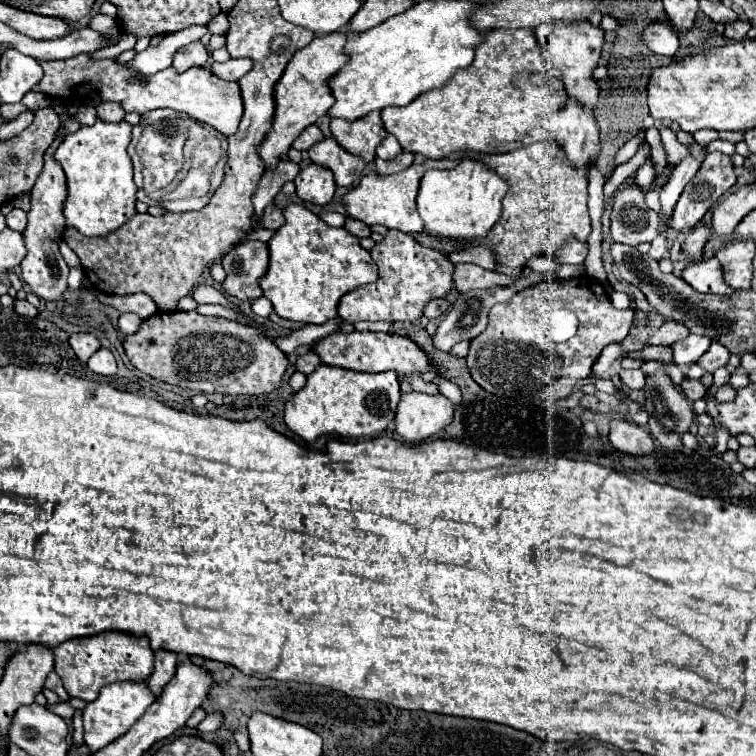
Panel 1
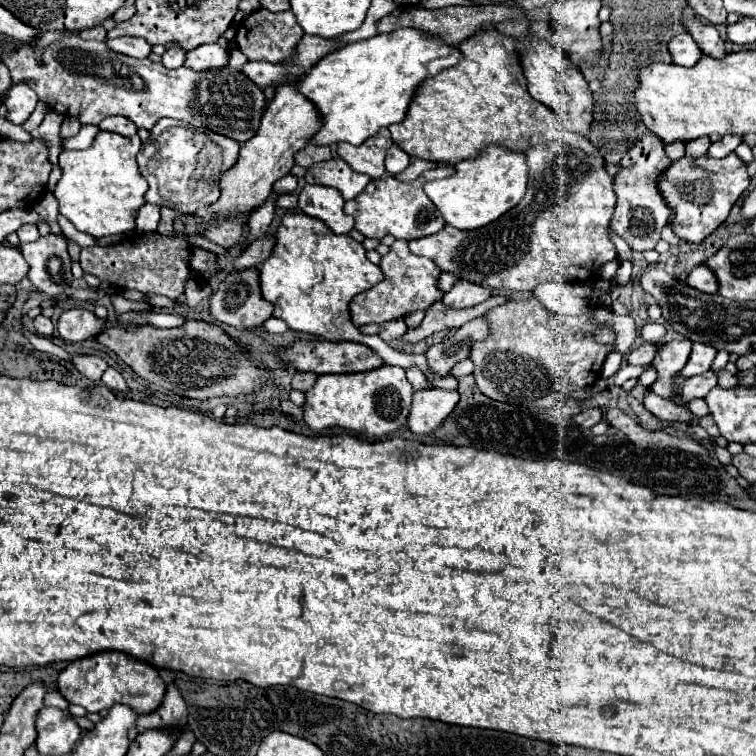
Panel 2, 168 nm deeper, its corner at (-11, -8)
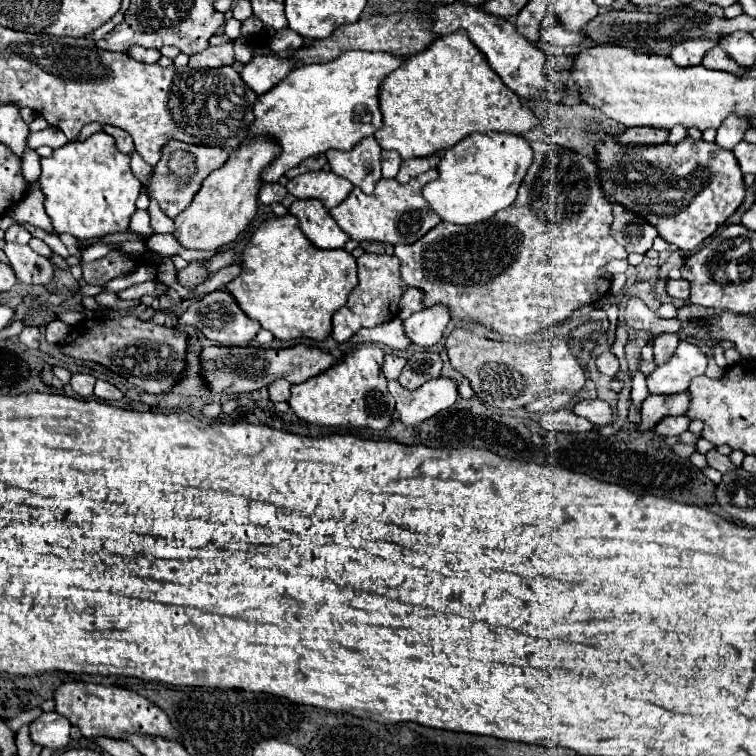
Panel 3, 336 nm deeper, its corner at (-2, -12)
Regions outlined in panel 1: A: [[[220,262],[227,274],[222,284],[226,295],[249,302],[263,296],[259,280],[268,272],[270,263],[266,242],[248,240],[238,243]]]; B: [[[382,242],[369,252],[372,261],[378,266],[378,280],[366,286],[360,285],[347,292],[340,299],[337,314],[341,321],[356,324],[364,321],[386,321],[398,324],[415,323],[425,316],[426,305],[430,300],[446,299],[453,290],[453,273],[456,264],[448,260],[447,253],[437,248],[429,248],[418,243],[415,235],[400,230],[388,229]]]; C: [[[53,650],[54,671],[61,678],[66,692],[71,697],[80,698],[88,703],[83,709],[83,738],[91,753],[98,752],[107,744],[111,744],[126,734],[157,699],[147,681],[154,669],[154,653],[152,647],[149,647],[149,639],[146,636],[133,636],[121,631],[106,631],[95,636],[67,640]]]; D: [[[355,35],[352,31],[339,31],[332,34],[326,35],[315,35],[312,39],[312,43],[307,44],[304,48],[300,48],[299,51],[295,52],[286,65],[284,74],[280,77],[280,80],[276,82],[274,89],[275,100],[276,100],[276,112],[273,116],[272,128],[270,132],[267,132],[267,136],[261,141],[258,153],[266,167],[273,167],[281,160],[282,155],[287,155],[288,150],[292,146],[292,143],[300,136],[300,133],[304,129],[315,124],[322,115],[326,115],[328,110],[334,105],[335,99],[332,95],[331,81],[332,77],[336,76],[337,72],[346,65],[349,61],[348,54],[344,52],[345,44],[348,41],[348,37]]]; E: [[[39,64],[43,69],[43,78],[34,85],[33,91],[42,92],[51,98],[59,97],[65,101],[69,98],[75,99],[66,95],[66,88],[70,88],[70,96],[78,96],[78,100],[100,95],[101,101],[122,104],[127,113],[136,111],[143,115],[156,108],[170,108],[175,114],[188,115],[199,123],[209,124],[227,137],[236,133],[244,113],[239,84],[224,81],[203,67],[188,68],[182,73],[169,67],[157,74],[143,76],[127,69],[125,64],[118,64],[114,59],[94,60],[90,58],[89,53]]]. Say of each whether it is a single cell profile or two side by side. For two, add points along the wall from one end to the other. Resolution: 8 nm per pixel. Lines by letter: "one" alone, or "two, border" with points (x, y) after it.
A: one
B: one
C: two, border (146, 679), (125, 679), (108, 683), (88, 703)
D: one
E: one

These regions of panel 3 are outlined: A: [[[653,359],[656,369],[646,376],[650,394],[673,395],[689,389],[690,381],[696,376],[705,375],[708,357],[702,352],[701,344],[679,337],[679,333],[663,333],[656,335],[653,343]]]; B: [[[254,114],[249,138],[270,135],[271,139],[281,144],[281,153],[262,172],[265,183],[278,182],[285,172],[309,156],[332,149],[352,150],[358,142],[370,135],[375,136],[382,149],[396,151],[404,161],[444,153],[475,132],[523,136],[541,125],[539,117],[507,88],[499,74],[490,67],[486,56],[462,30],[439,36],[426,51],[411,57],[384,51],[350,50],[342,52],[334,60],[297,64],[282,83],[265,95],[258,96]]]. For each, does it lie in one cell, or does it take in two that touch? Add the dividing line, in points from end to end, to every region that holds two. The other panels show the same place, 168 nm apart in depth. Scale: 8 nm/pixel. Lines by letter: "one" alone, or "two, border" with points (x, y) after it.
A: two, border (682, 338), (671, 358), (656, 366)
B: two, border (407, 57), (381, 84), (380, 111), (383, 123), (372, 134)

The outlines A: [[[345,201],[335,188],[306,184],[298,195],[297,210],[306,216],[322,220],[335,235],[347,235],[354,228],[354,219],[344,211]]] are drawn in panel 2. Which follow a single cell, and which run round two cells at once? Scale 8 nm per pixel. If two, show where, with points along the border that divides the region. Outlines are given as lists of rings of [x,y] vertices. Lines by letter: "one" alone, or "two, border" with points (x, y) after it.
A: one

